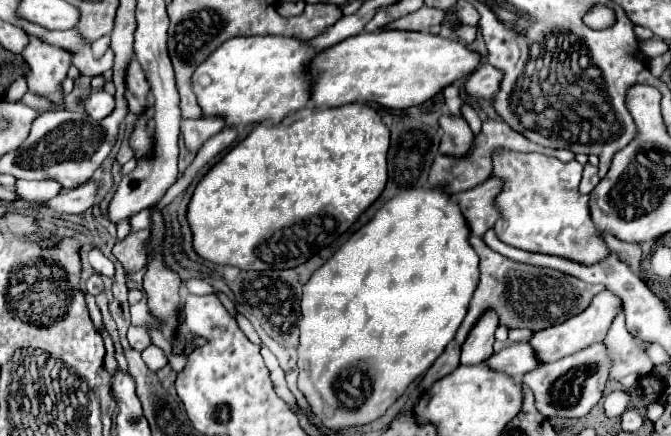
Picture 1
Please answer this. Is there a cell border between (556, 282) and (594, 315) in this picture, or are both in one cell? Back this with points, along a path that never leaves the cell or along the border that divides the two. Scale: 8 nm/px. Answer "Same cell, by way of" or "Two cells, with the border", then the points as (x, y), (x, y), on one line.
Two cells, with the border (533, 332), (562, 324), (569, 320), (569, 318), (578, 316), (589, 307), (589, 304), (591, 304), (593, 298), (599, 292), (606, 289)

